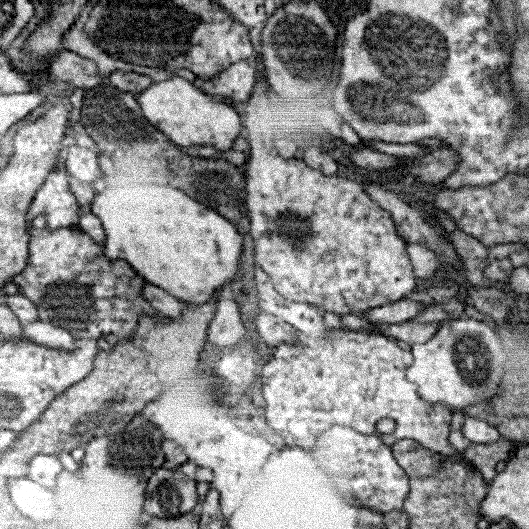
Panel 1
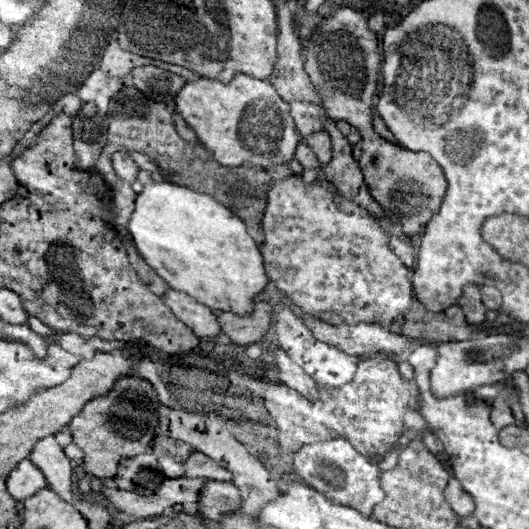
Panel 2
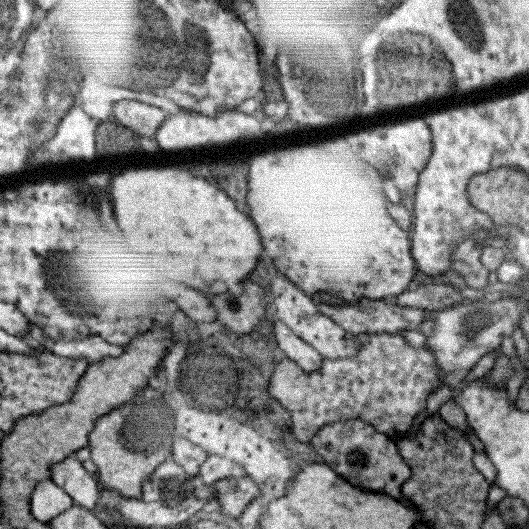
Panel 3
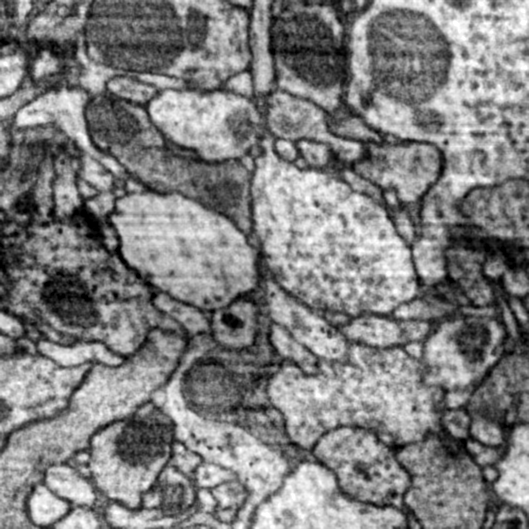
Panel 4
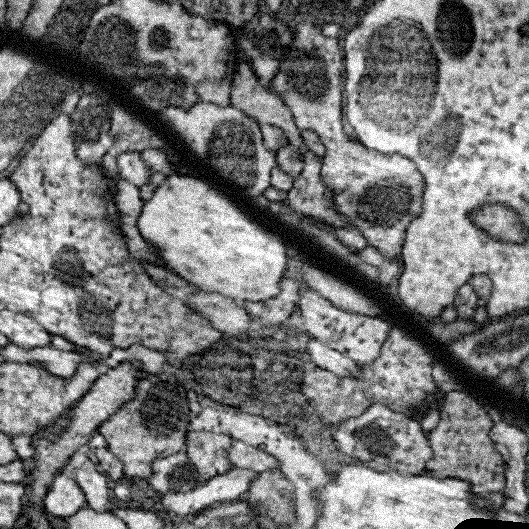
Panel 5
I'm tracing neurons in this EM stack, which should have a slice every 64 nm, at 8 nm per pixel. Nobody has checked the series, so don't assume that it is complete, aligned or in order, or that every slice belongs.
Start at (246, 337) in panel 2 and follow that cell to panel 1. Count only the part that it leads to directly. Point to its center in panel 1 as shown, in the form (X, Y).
(226, 330)

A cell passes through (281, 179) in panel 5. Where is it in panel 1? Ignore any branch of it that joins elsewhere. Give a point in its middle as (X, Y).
(286, 148)

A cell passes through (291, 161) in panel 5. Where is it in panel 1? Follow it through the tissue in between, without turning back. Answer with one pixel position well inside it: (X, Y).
(318, 159)

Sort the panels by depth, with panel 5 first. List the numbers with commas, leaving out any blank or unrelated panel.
5, 2, 3, 4, 1

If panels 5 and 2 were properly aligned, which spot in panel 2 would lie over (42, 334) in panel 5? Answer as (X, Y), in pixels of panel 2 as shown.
(25, 319)

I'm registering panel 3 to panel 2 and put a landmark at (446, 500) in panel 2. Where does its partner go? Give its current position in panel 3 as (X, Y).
(473, 470)

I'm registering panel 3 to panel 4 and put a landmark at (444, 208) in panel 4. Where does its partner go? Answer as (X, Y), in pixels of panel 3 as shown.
(441, 194)

